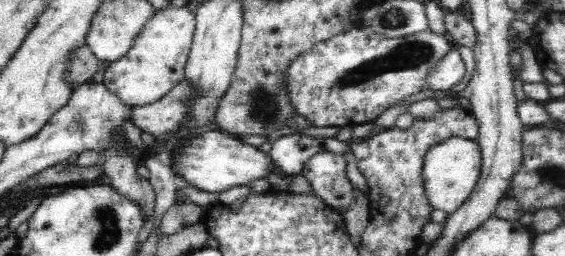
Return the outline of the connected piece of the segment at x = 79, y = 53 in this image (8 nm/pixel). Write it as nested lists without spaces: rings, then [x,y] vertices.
[[[86,44],[79,45],[68,56],[68,71],[64,76],[64,82],[70,86],[70,90],[75,91],[81,84],[92,81],[98,66],[99,60],[93,51]]]

